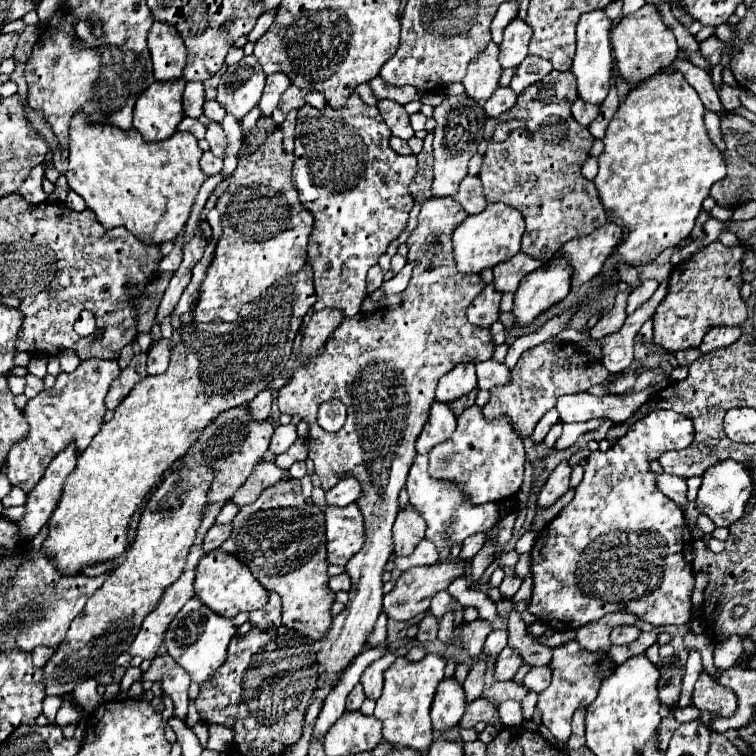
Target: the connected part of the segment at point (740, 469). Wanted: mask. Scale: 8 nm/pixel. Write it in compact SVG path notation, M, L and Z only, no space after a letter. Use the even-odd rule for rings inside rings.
M718 461L702 475L702 485L696 497L696 509L708 515L718 527L730 527L734 521L742 517L750 495L752 495L752 483L746 467L732 461Z

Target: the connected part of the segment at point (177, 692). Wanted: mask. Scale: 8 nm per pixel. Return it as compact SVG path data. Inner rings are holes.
M158 655L156 659L152 659L152 665L146 673L142 673L139 681L136 681L129 689L131 698L140 699L143 693L143 681L162 681L162 691L166 695L172 697L174 701L174 717L184 721L186 713L188 713L188 685L190 685L190 677L186 675L186 671L182 671L182 667L178 667L174 663L174 659L170 659L170 655Z

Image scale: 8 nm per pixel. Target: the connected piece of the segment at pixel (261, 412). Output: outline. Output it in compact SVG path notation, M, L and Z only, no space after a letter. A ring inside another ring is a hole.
M266 387L262 393L258 393L258 395L248 403L254 419L266 419L266 417L270 415L270 403L272 403L272 391L270 391L270 387Z

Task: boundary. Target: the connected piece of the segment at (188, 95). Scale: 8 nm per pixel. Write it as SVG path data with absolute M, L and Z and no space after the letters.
M200 81L186 83L184 89L184 115L198 119L202 115L202 103L204 103L204 85Z

